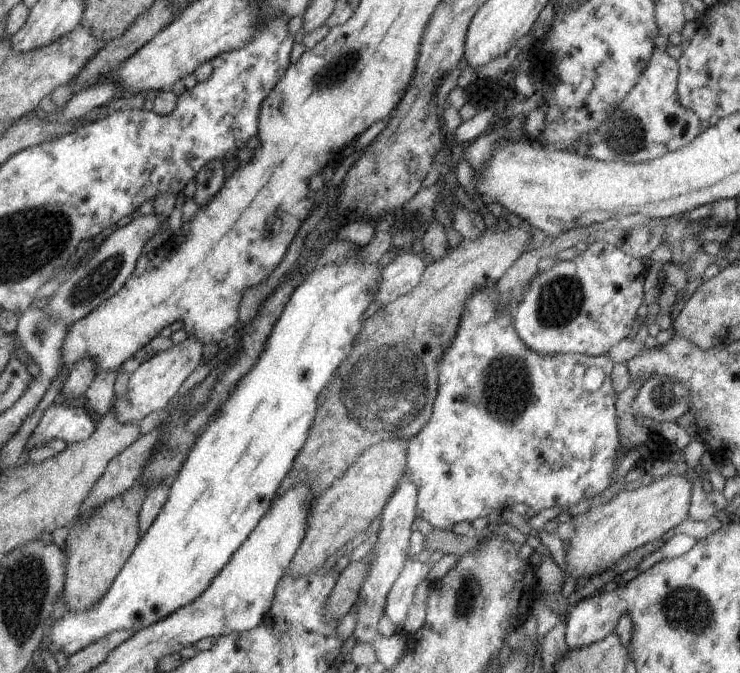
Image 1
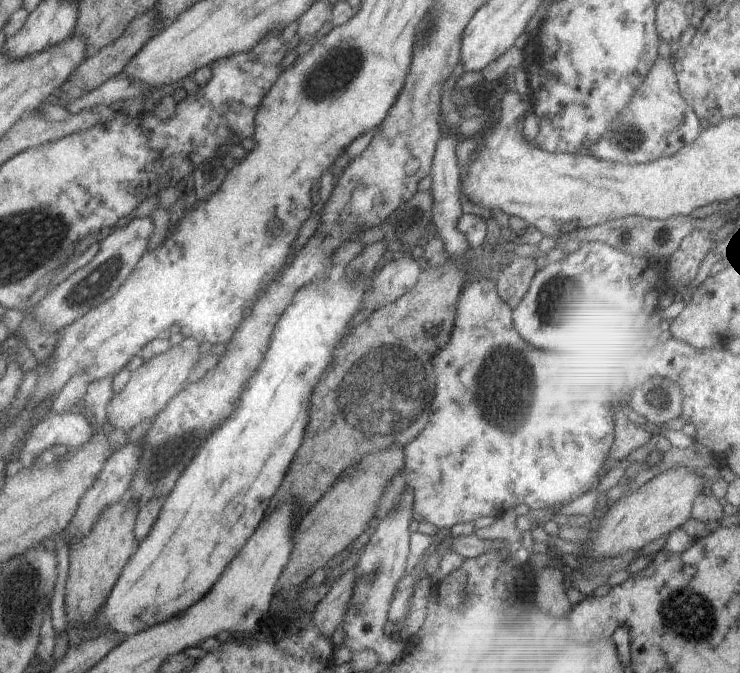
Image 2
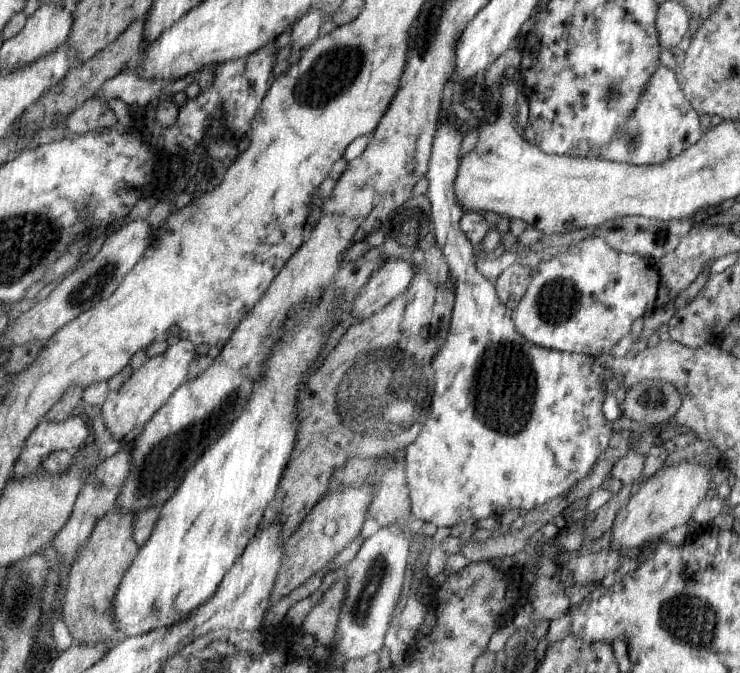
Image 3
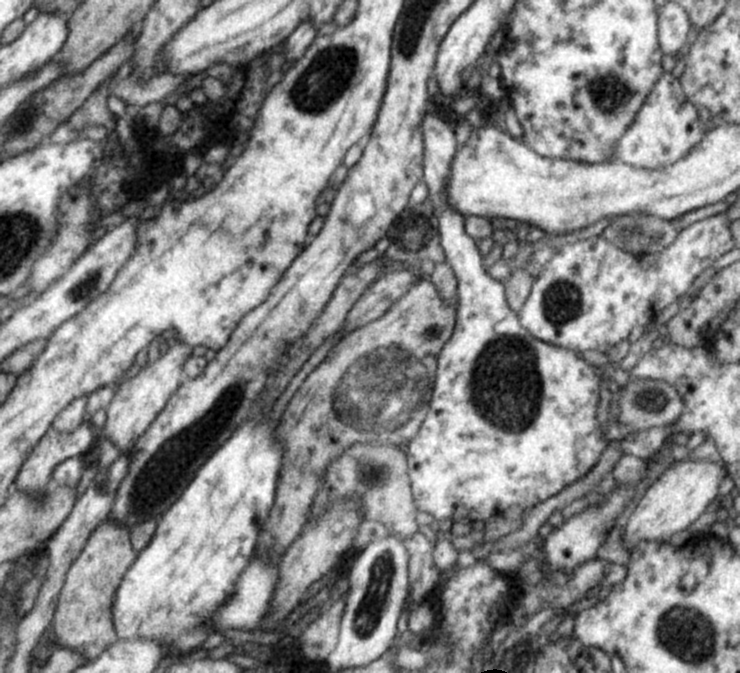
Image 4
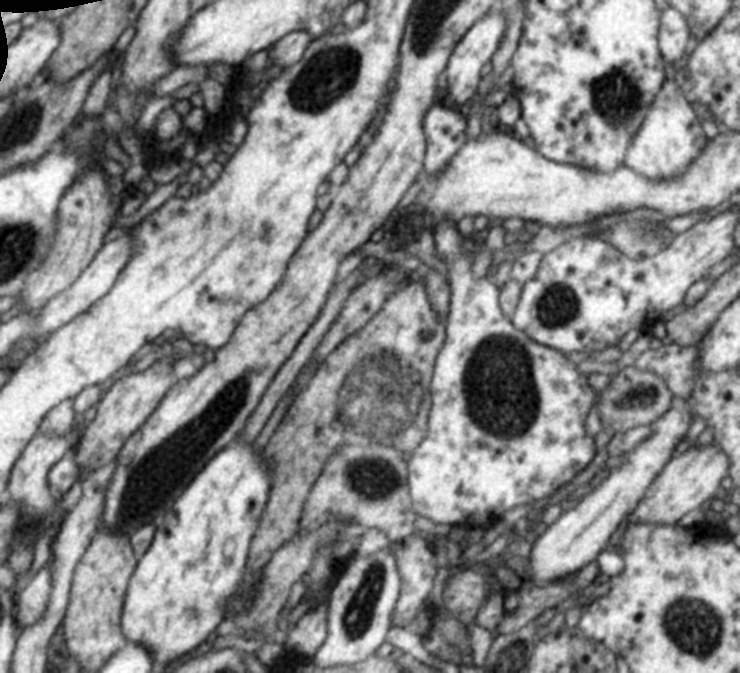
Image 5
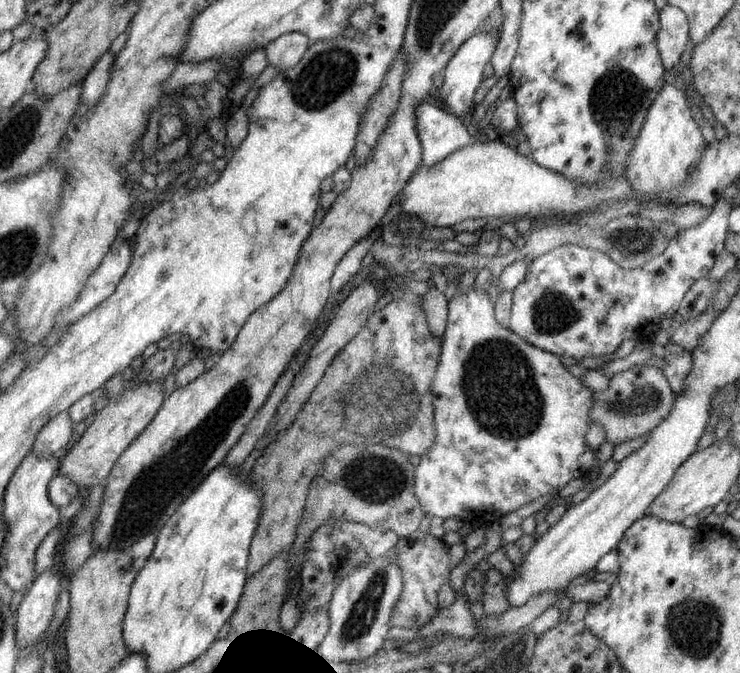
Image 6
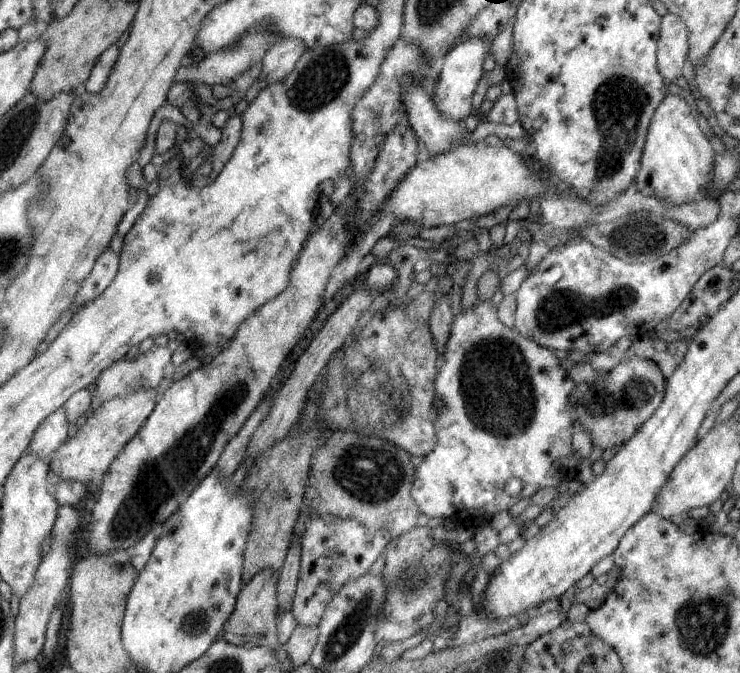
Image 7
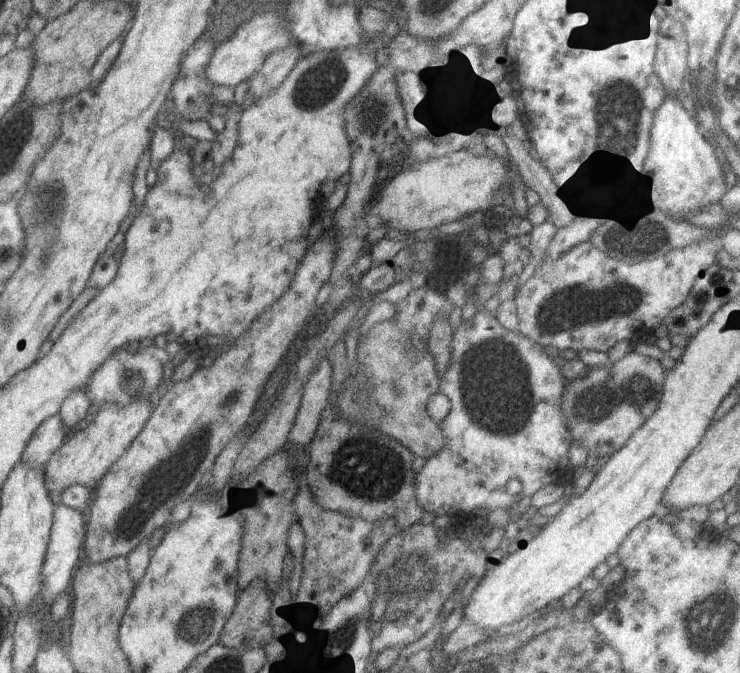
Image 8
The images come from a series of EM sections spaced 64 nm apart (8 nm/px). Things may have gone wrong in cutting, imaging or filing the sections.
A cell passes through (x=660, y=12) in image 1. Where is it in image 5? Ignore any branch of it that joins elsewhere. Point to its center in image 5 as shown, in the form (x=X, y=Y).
(x=676, y=34)

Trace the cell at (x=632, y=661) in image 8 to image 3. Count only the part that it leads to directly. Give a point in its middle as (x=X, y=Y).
(x=686, y=612)

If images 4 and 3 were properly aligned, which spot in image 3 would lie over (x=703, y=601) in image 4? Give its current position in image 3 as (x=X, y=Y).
(x=707, y=590)

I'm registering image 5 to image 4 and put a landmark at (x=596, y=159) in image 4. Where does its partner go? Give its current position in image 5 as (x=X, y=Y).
(x=599, y=160)

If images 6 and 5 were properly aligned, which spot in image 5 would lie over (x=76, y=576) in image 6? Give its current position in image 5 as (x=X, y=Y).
(x=75, y=569)

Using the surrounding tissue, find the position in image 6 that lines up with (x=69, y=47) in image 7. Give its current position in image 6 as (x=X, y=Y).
(x=63, y=52)

